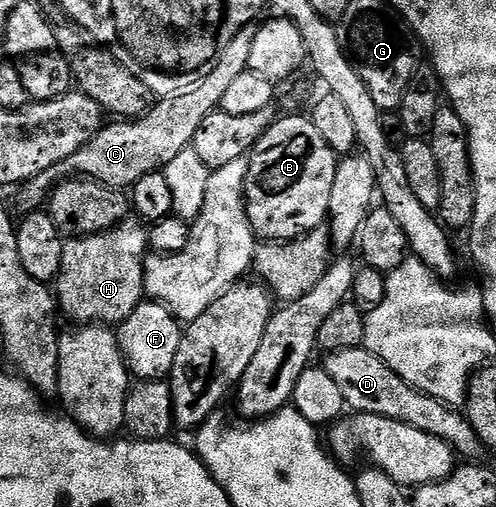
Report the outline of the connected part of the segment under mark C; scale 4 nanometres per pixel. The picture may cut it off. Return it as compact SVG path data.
M255 23L246 25L222 50L214 70L202 78L190 90L186 90L177 96L165 96L157 99L152 107L143 116L127 122L108 122L96 133L96 137L82 150L75 152L70 158L50 166L50 170L42 170L34 178L24 181L20 192L20 204L24 210L40 210L48 203L48 197L53 188L66 180L79 174L89 180L96 180L108 188L117 190L131 189L138 178L146 178L146 174L154 174L161 171L167 164L174 162L182 150L192 147L194 134L198 134L198 126L202 126L203 120L211 112L217 111L226 94L226 89L235 82L241 74L249 71L250 50L254 43L257 30Z

